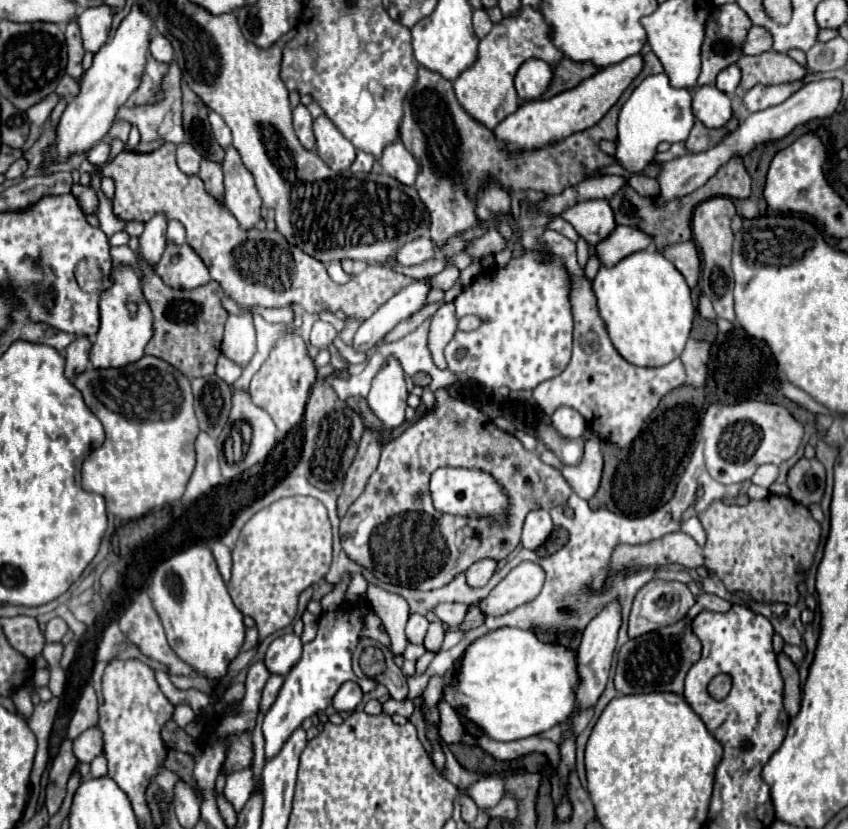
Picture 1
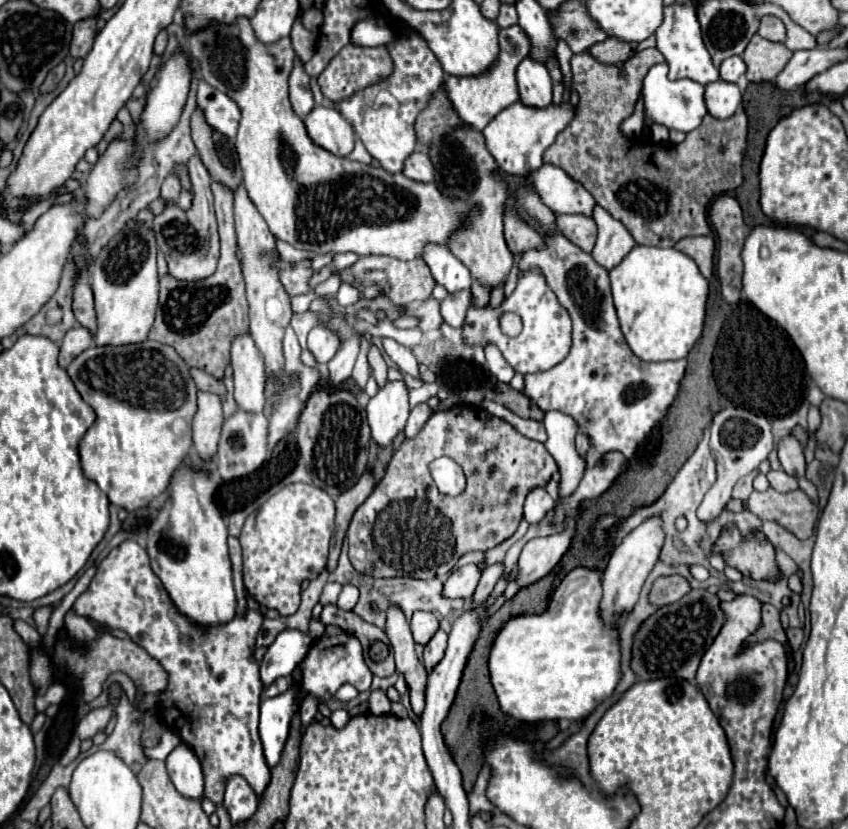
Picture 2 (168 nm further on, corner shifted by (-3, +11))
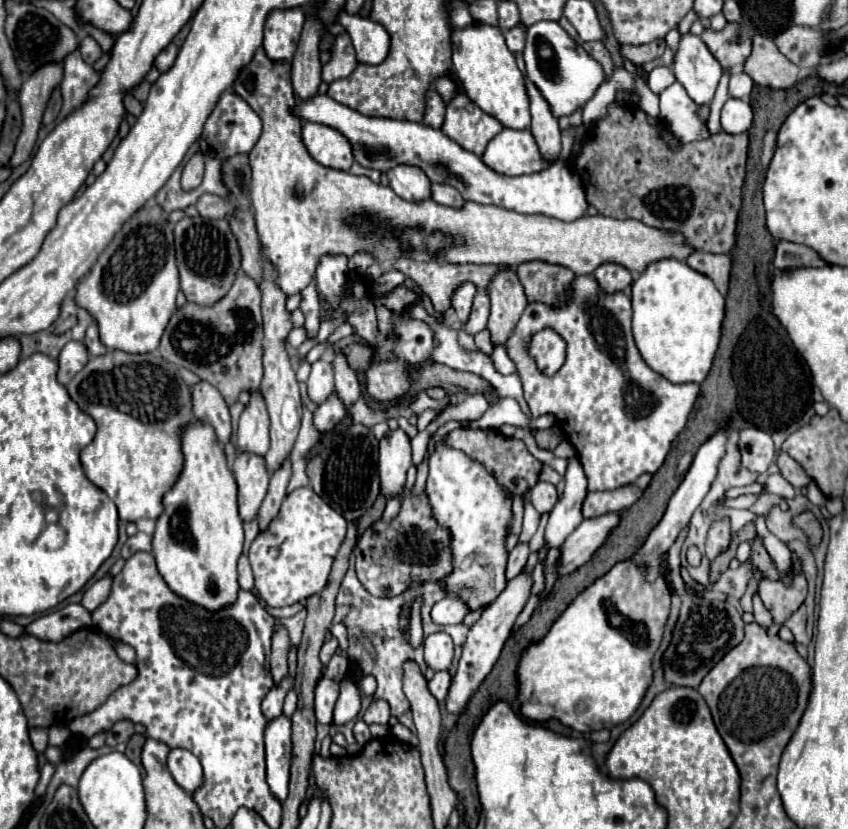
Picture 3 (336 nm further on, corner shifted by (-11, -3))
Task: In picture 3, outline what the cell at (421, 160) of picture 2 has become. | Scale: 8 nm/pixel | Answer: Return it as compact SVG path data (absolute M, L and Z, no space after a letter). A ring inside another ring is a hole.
M433 183L433 201L455 209L465 205L465 199L459 195L459 191L455 191L453 187L439 187L437 183Z

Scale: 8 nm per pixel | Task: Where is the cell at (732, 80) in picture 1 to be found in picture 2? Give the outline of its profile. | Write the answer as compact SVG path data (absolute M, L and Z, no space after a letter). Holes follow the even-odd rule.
M729 57L729 59L725 59L723 63L721 63L721 67L719 67L719 71L721 71L721 79L723 81L729 81L729 83L737 83L737 79L745 73L745 61L741 59L741 57Z

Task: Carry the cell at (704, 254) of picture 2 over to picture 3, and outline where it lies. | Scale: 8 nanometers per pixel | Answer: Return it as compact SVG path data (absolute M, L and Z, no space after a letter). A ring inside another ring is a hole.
M695 251L687 259L687 265L703 275L707 275L721 295L727 295L729 289L729 273L731 273L731 257L729 255L713 255L707 251Z

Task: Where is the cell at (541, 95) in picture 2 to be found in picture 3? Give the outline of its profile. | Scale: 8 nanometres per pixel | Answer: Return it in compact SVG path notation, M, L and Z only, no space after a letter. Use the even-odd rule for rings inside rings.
M525 79L527 85L527 93L531 99L531 133L537 141L537 147L543 155L545 161L553 163L559 159L561 153L561 129L557 119L551 115L551 109L547 107L547 103L543 103L543 95L539 95L539 91L535 91L535 87L531 87L531 81Z

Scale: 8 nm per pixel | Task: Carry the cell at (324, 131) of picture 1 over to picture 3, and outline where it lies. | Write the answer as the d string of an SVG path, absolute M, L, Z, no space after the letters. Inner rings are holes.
M305 123L301 137L309 155L317 163L331 169L349 171L353 163L353 153L351 145L347 143L347 139L343 139L343 135L339 135L339 131L319 123Z

